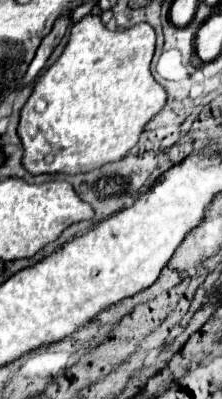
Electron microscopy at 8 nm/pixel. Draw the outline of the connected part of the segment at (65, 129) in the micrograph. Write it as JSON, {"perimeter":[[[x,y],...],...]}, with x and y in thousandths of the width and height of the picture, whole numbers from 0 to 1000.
{"perimeter":[[[383,40],[365,45],[347,60],[329,60],[320,70],[320,90],[311,90],[311,105],[284,125],[284,135],[266,140],[266,150],[203,175],[203,185],[158,206],[158,221],[149,221],[149,236],[131,241],[122,261],[104,266],[95,276],[95,301],[86,301],[86,321],[77,321],[77,336],[104,356],[104,416],[140,431],[140,436],[392,436],[392,431],[419,431],[419,426],[446,426],[455,416],[491,411],[491,406],[527,406],[545,401],[617,356],[626,356],[626,341],[644,331],[644,321],[743,271],[752,261],[752,226],[698,206],[698,195],[680,190],[680,150],[689,150],[689,130],[698,130],[698,75],[671,65],[671,60],[608,60],[599,70],[572,70],[572,75],[482,75],[473,60],[455,55],[446,40]]]}

